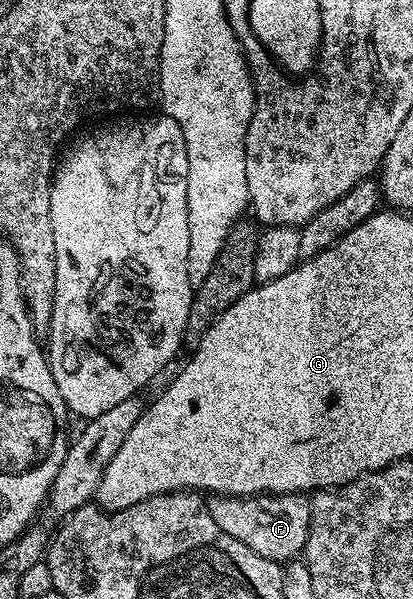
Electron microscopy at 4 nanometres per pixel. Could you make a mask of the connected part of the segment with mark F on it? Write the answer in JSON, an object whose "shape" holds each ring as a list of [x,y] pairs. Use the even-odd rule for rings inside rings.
{"shape":[[[260,493],[256,497],[214,495],[208,501],[212,519],[224,535],[240,539],[244,547],[252,547],[264,559],[289,563],[305,550],[310,530],[310,497],[301,493]]]}

